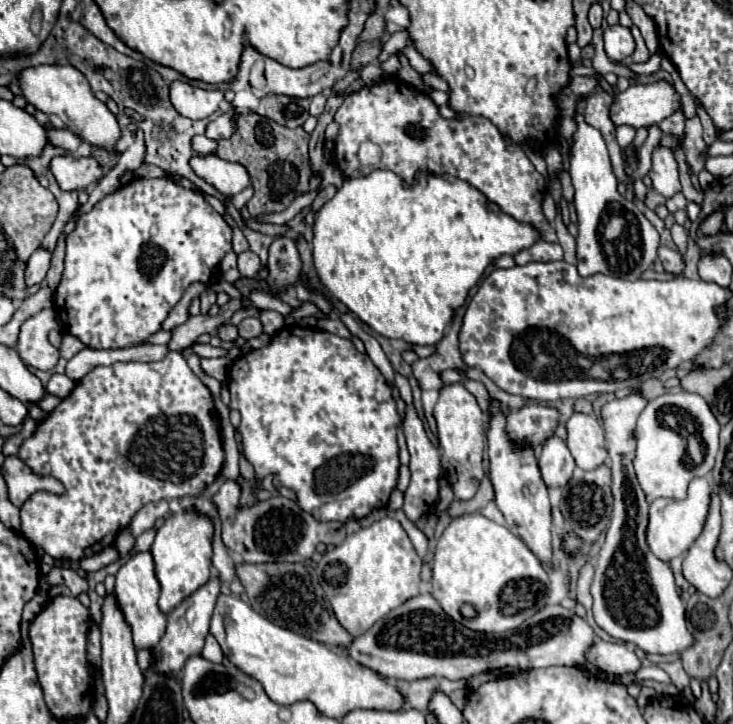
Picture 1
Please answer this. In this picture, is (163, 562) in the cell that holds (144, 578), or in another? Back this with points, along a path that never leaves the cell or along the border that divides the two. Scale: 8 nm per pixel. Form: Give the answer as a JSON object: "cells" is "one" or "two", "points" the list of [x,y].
{"cells":"two","points":[[149,551],[152,553],[154,572],[161,586],[158,608],[167,615]]}

